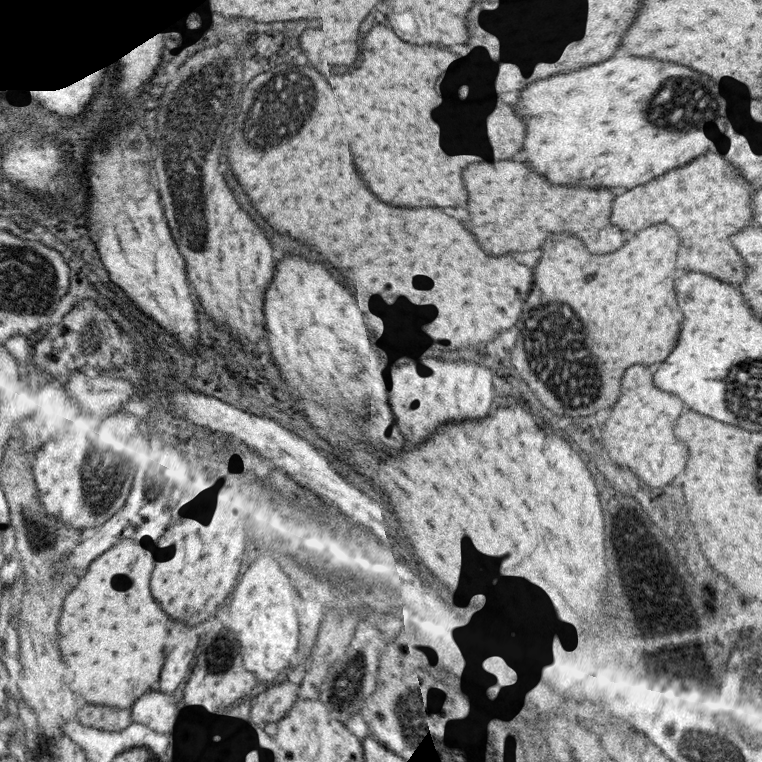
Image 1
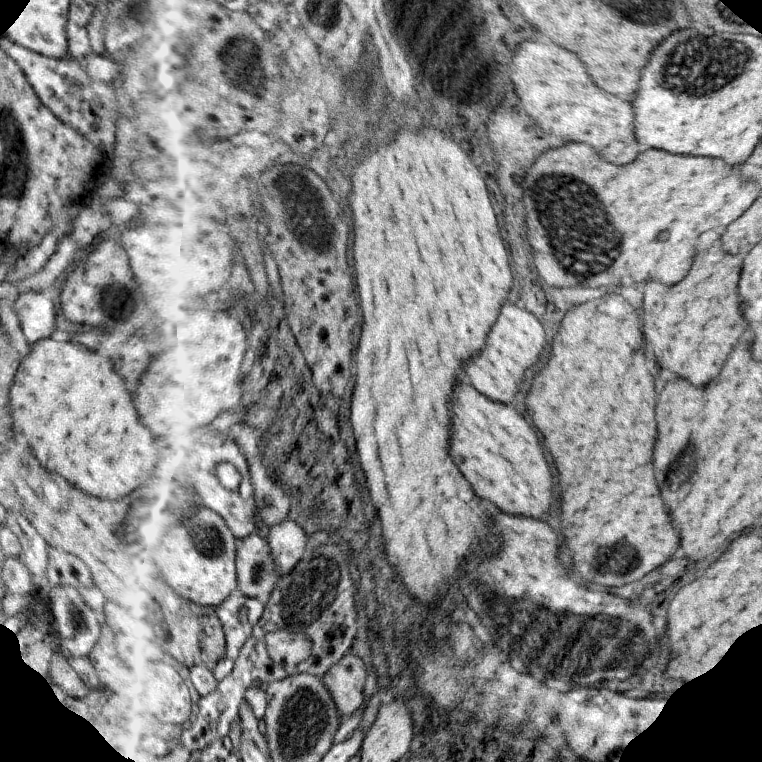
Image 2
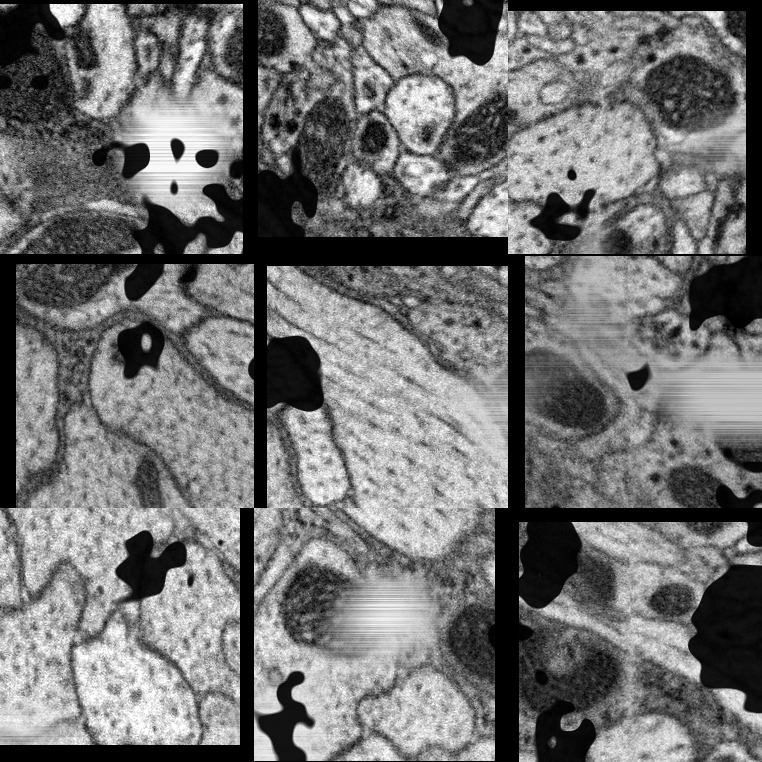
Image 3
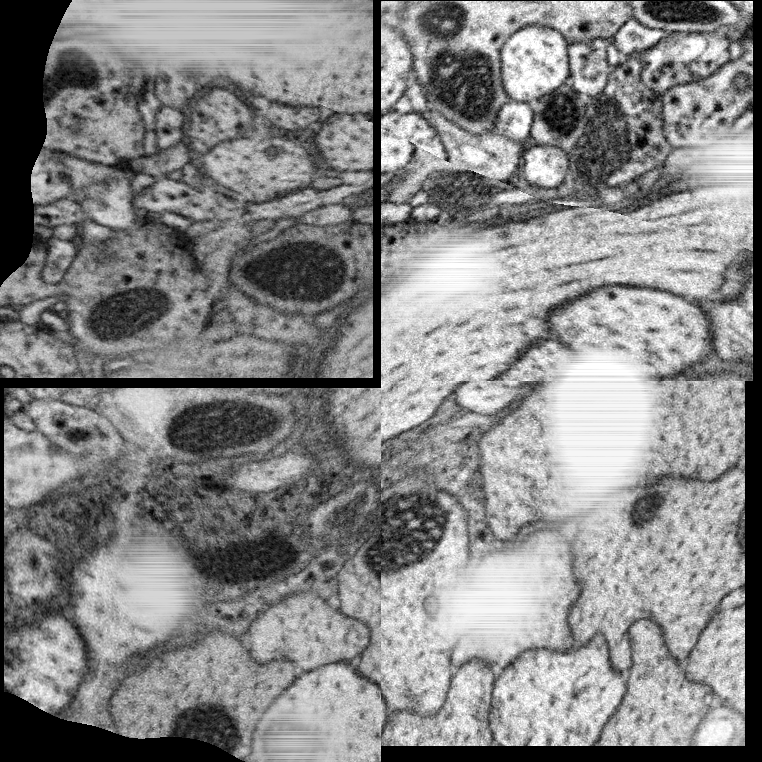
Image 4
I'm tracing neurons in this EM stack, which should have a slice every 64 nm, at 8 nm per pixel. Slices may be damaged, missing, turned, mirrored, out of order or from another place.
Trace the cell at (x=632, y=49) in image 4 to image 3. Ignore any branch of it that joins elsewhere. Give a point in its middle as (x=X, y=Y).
(x=324, y=25)

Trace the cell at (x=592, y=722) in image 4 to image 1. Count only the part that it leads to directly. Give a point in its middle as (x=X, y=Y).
(x=594, y=126)

